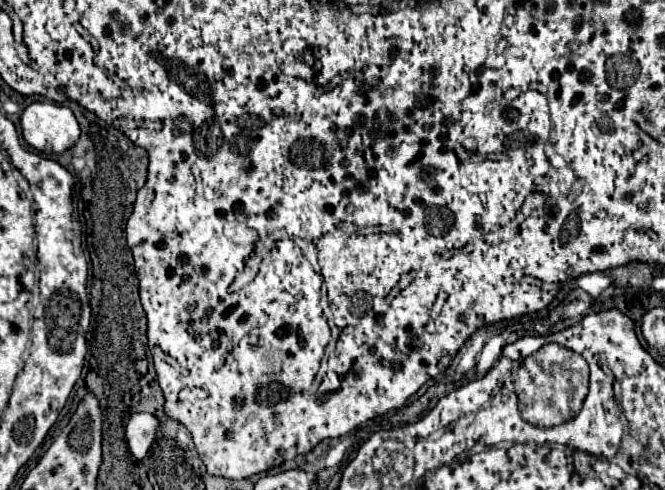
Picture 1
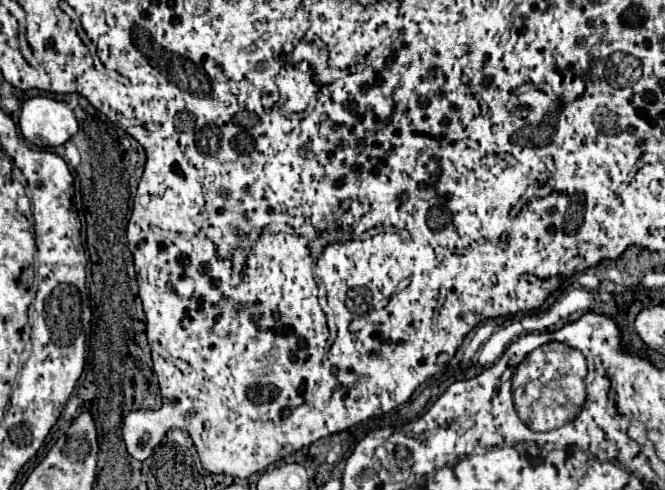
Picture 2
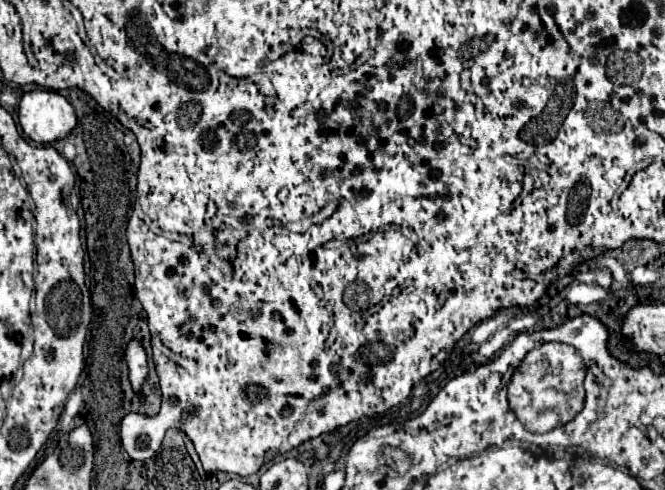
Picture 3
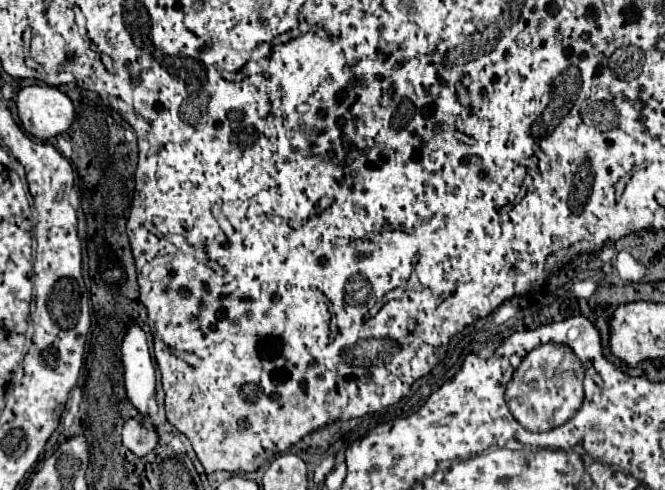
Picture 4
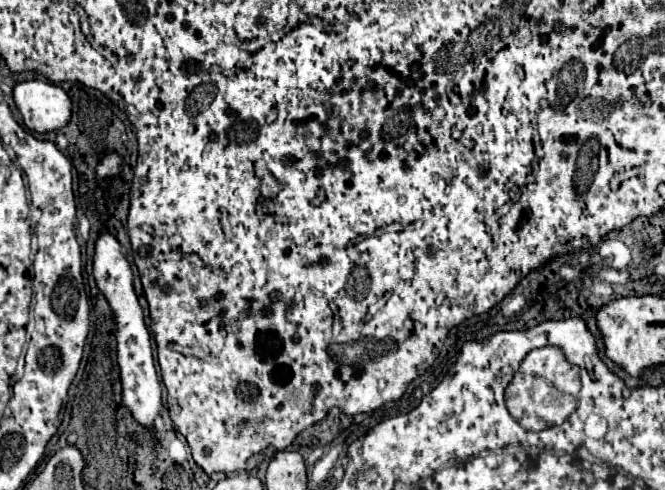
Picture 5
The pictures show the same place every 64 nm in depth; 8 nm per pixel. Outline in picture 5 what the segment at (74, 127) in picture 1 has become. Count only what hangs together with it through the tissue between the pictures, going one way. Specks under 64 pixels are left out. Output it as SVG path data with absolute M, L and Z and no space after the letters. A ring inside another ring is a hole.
M24 80L14 86L14 102L26 128L36 132L58 130L70 120L68 94L48 80Z

